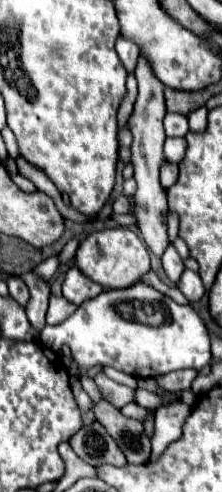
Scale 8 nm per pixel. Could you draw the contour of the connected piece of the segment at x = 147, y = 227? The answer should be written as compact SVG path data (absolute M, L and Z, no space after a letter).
M143 53L139 55L139 65L135 67L135 77L139 83L139 95L135 101L133 115L129 119L131 133L133 133L133 143L131 143L131 163L135 167L135 181L137 181L137 191L135 191L135 217L139 223L139 231L147 243L147 247L155 255L163 255L167 247L167 199L165 199L165 189L159 185L159 167L163 163L163 117L165 117L165 99L163 99L163 83L151 73L151 65L143 61Z

